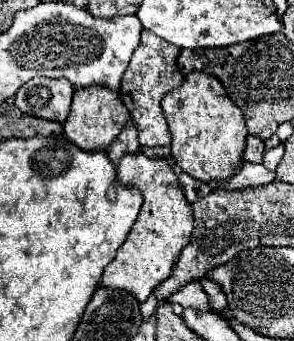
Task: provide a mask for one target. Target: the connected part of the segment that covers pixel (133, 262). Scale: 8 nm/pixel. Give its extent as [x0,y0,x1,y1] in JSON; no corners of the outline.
[100,152,194,304]

